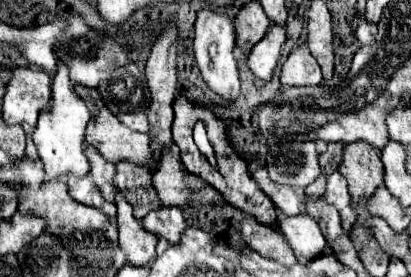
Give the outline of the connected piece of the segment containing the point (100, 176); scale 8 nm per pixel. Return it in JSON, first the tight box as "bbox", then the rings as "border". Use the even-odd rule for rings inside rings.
{"bbox":[85,145,115,199],"border":[[[87,145],[85,155],[87,155],[87,159],[89,159],[89,165],[91,165],[91,177],[93,177],[95,185],[99,187],[99,191],[103,193],[105,199],[111,199],[113,193],[115,193],[115,187],[113,187],[115,165],[107,163],[107,161],[99,155],[99,151],[97,151],[93,145]]]}

